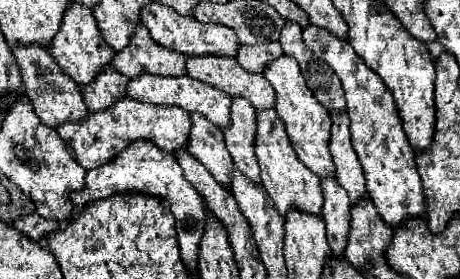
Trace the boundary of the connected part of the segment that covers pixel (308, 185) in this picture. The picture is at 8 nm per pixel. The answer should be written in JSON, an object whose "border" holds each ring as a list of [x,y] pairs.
{"border":[[[256,111],[258,115],[258,135],[256,135],[256,157],[260,165],[260,177],[262,187],[268,193],[268,197],[274,201],[276,211],[286,217],[288,211],[300,211],[300,213],[312,213],[320,215],[324,197],[320,179],[304,167],[304,163],[296,157],[292,143],[284,131],[284,123],[280,121],[276,111]]]}

